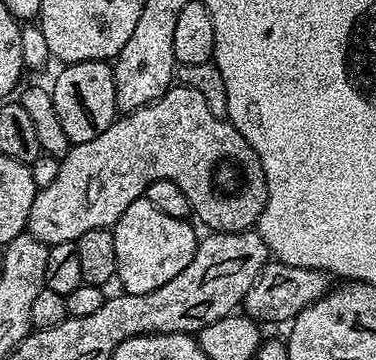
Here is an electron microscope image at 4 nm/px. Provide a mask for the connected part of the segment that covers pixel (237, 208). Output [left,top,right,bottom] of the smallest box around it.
[27,86,267,246]

